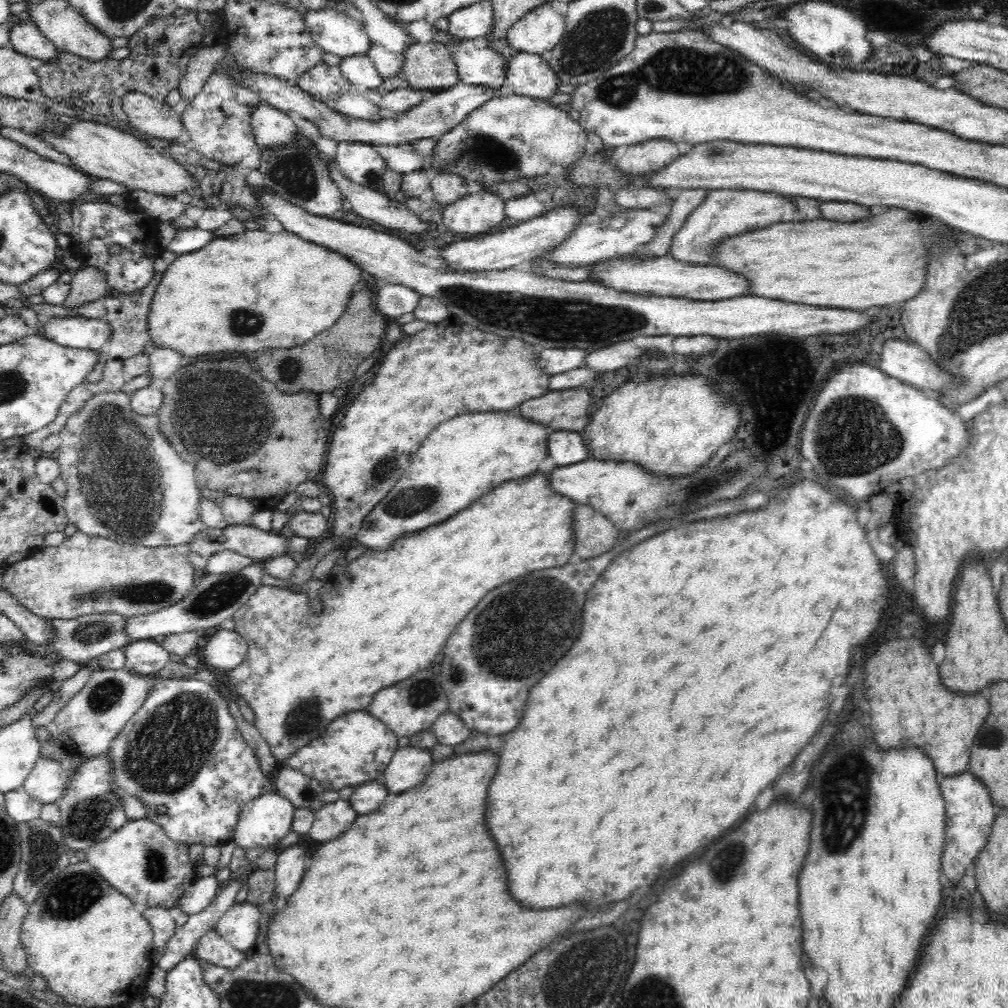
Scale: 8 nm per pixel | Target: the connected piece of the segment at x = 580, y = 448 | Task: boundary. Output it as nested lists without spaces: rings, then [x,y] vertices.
[[[551,432],[547,445],[548,454],[558,467],[590,458],[580,432]]]

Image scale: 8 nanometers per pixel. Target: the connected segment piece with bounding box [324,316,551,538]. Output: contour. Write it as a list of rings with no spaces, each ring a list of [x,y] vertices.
[[[449,316],[447,319],[440,322],[430,324],[420,330],[413,336],[404,335],[396,343],[395,346],[386,354],[386,357],[381,360],[378,370],[376,370],[376,376],[374,376],[374,382],[370,386],[366,386],[362,390],[362,394],[352,402],[352,406],[348,408],[346,416],[344,416],[344,424],[340,424],[332,436],[332,448],[328,452],[328,462],[326,462],[326,470],[324,470],[324,484],[328,486],[331,498],[331,510],[334,512],[334,528],[330,528],[332,534],[336,536],[353,536],[356,538],[358,531],[361,529],[361,524],[364,522],[369,512],[372,512],[373,508],[384,498],[388,496],[388,493],[394,488],[394,485],[400,481],[400,478],[404,476],[404,472],[408,471],[409,464],[411,463],[412,454],[420,448],[426,434],[432,432],[436,428],[436,424],[444,422],[444,420],[450,420],[462,412],[499,412],[508,411],[511,409],[517,409],[522,402],[531,400],[532,398],[539,398],[544,396],[544,392],[550,391],[550,375],[546,372],[542,372],[540,368],[536,368],[536,352],[539,350],[534,348],[534,345],[530,345],[528,342],[524,342],[521,339],[512,339],[496,336],[496,334],[488,334],[488,332],[480,331],[479,328],[472,326],[466,322],[462,322],[459,319],[453,319]]]

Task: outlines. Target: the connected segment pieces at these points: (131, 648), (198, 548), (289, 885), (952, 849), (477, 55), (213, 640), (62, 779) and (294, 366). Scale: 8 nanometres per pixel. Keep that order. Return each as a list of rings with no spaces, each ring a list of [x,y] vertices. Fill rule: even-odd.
[[[148,639],[129,642],[125,646],[125,669],[140,676],[155,676],[164,673],[171,663],[170,655],[159,640]]]
[[[235,524],[228,525],[221,530],[217,529],[205,529],[205,531],[196,532],[194,538],[187,544],[188,551],[195,552],[207,560],[214,556],[221,550],[231,550],[232,552],[240,553],[240,555],[252,560],[260,560],[260,558],[270,558],[278,555],[282,555],[284,550],[294,550],[294,552],[304,552],[308,548],[308,539],[301,536],[292,536],[288,540],[280,535],[274,535],[269,531],[263,531],[259,528],[253,527],[248,524]]]
[[[292,845],[277,855],[274,866],[275,887],[273,900],[282,902],[296,892],[304,877],[304,862],[307,858],[304,846]]]
[[[967,770],[964,774],[944,777],[938,783],[946,805],[945,816],[948,824],[945,827],[946,840],[941,856],[941,872],[952,884],[958,884],[965,879],[966,871],[974,864],[980,848],[984,848],[984,844],[988,842],[995,822],[996,808],[983,781]]]
[[[457,37],[453,39],[454,42],[449,47],[459,82],[497,90],[506,85],[506,55],[498,55],[495,50],[479,41]]]
[[[217,630],[202,648],[202,658],[212,664],[214,668],[231,671],[236,668],[249,649],[247,640],[244,640],[235,630]]]
[[[40,756],[22,788],[43,805],[54,803],[65,793],[71,775],[71,768],[64,763]]]
[[[366,286],[354,290],[344,314],[325,332],[318,333],[312,340],[298,347],[270,348],[264,352],[256,360],[260,374],[280,392],[288,395],[312,390],[320,396],[354,383],[356,367],[382,346],[388,330],[386,320],[376,311],[373,294]]]

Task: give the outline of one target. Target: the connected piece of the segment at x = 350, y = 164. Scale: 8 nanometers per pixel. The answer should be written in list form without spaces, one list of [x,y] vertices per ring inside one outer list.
[[[343,141],[337,146],[336,160],[352,182],[371,191],[383,192],[385,160],[377,147],[360,141]]]

